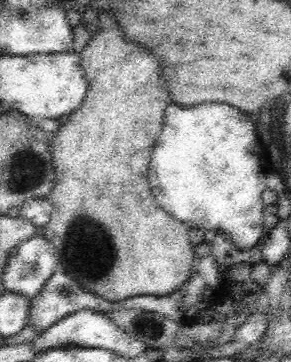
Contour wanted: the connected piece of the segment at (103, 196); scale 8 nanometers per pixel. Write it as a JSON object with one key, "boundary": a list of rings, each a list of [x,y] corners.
{"boundary":[[[119,27],[113,29],[104,29],[101,33],[96,33],[80,52],[80,62],[88,81],[88,89],[83,103],[61,120],[58,131],[53,134],[50,152],[53,155],[53,167],[55,170],[55,185],[48,193],[47,198],[52,205],[51,221],[41,227],[43,237],[49,239],[55,247],[55,253],[58,257],[59,269],[83,285],[83,289],[97,293],[99,297],[103,297],[105,301],[123,301],[135,296],[156,295],[162,296],[173,293],[191,277],[192,265],[194,263],[194,245],[189,241],[187,232],[190,227],[183,221],[175,221],[171,215],[167,215],[157,203],[155,196],[151,193],[149,181],[147,181],[147,165],[151,159],[151,153],[155,144],[158,142],[159,133],[161,133],[161,123],[165,117],[165,109],[171,103],[169,93],[165,91],[163,83],[161,83],[161,63],[159,59],[149,53],[147,49],[143,49],[141,45],[135,45],[131,41],[127,41],[123,37],[123,31]]]}

